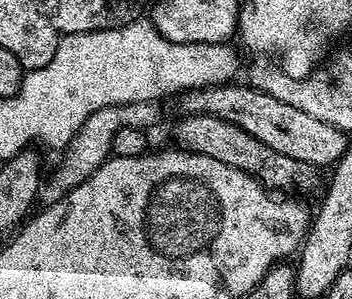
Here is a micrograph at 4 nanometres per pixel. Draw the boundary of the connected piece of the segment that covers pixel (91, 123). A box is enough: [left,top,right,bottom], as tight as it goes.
[39,101,164,206]

